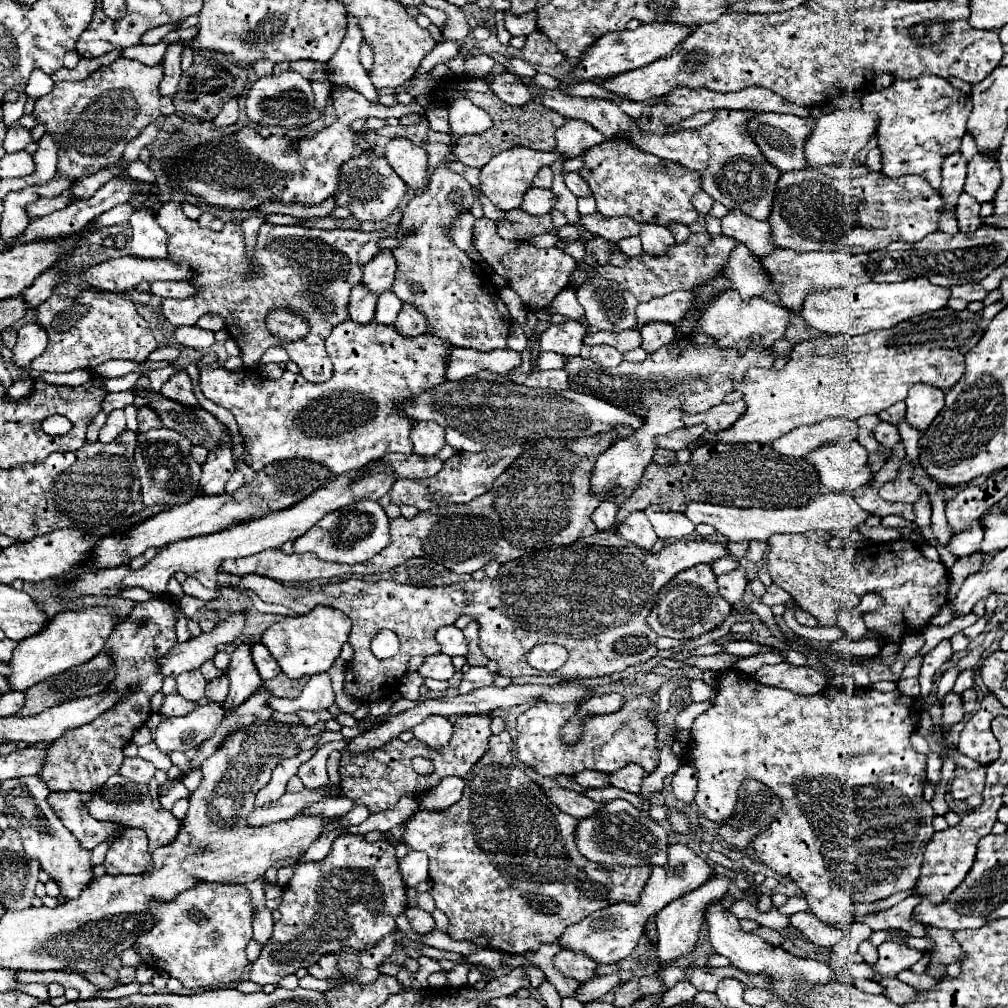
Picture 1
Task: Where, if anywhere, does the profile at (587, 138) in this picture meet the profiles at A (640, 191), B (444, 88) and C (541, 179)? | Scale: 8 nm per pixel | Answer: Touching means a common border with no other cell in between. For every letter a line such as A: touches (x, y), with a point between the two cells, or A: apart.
A: touches (593, 147)
B: touches (555, 133)
C: apart

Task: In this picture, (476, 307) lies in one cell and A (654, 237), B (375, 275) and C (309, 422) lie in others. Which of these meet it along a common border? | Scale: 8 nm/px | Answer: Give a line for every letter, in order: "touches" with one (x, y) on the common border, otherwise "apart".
A: apart
B: touches (396, 268)
C: touches (441, 338)

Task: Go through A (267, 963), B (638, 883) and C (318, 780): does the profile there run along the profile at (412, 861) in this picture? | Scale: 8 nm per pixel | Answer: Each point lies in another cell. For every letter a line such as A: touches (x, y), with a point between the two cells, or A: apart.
A: touches (401, 875)
B: touches (427, 858)
C: apart

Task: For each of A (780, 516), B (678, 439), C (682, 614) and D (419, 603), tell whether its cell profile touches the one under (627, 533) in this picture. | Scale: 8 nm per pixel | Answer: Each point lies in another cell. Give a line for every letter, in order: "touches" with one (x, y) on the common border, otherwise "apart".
A: apart
B: apart
C: apart
D: touches (641, 548)

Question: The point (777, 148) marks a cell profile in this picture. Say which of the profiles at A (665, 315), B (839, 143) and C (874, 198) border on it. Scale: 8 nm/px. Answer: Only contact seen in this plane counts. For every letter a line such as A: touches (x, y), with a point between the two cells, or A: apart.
A: apart
B: touches (805, 144)
C: touches (794, 170)

